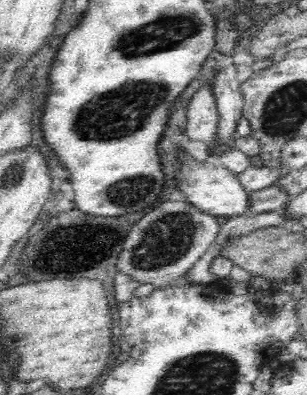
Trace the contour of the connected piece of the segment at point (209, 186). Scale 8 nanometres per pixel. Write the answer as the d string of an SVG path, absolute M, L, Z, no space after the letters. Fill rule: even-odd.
M188 153L182 155L182 170L177 177L179 189L187 195L188 202L207 215L224 221L226 219L253 215L251 195L241 185L238 174L214 160L195 161Z

